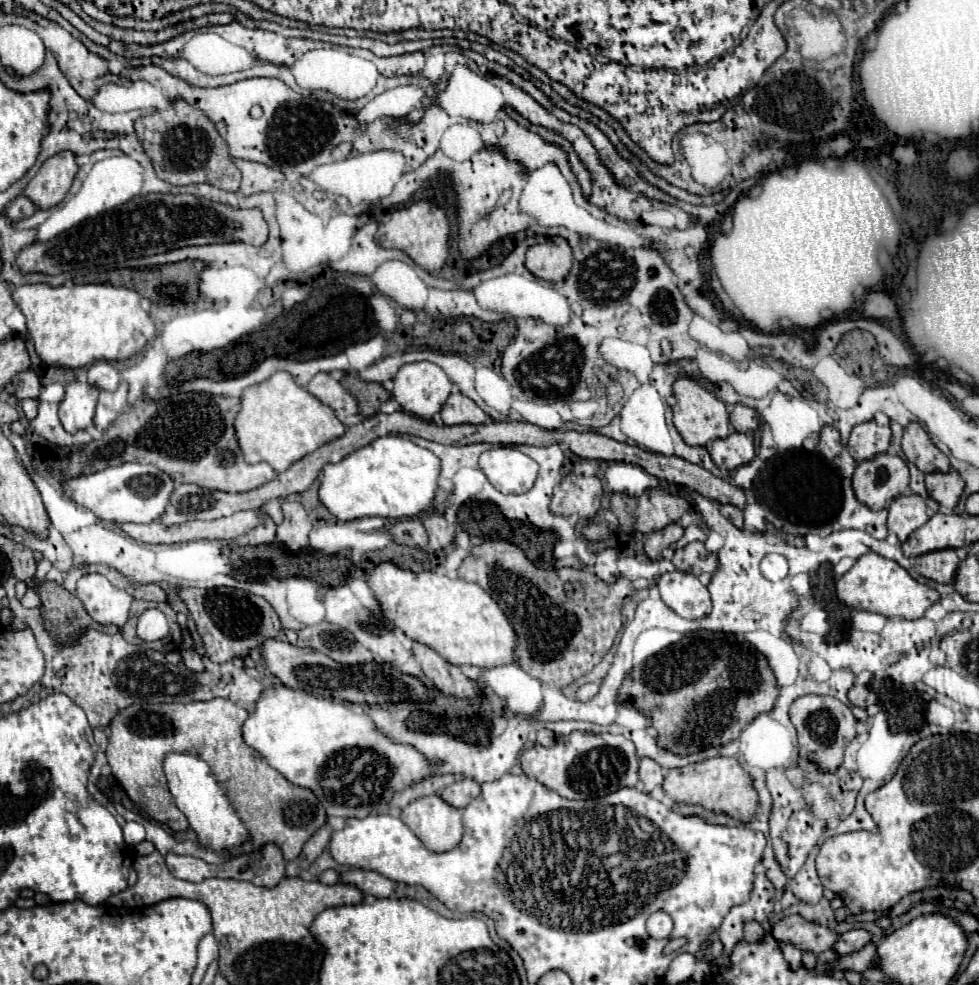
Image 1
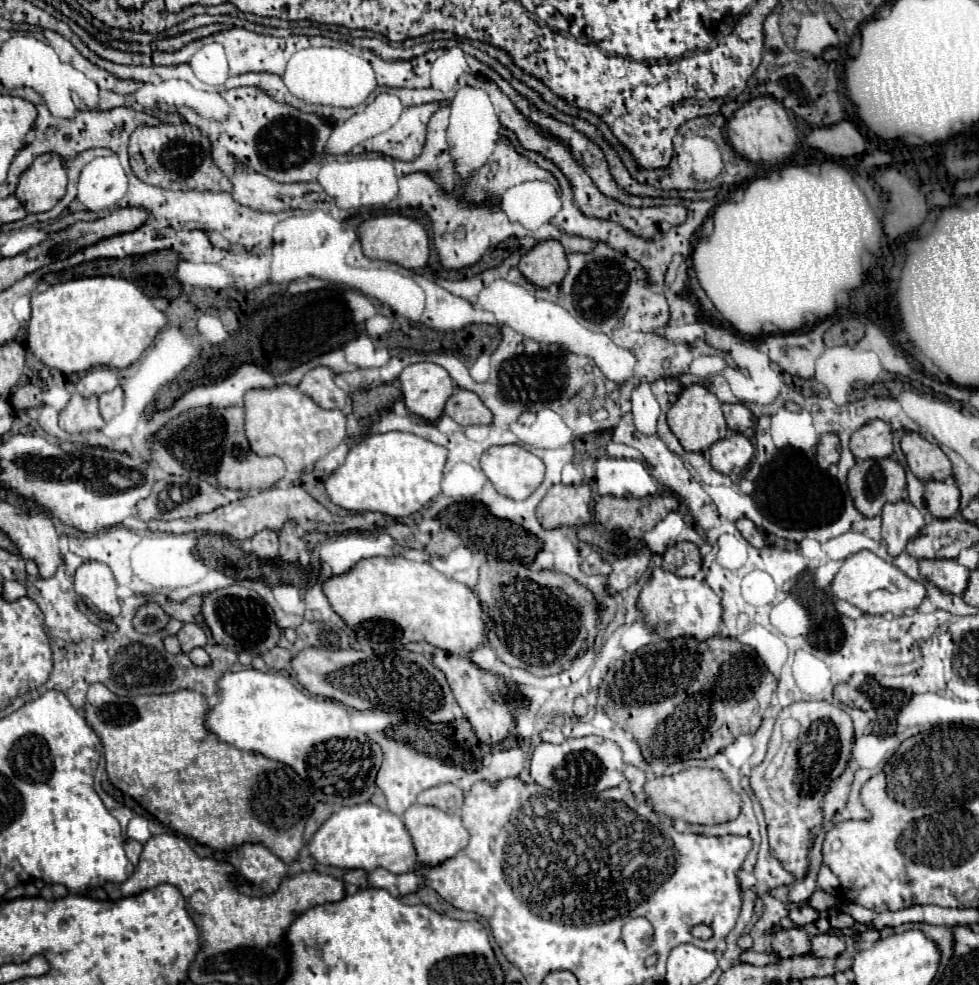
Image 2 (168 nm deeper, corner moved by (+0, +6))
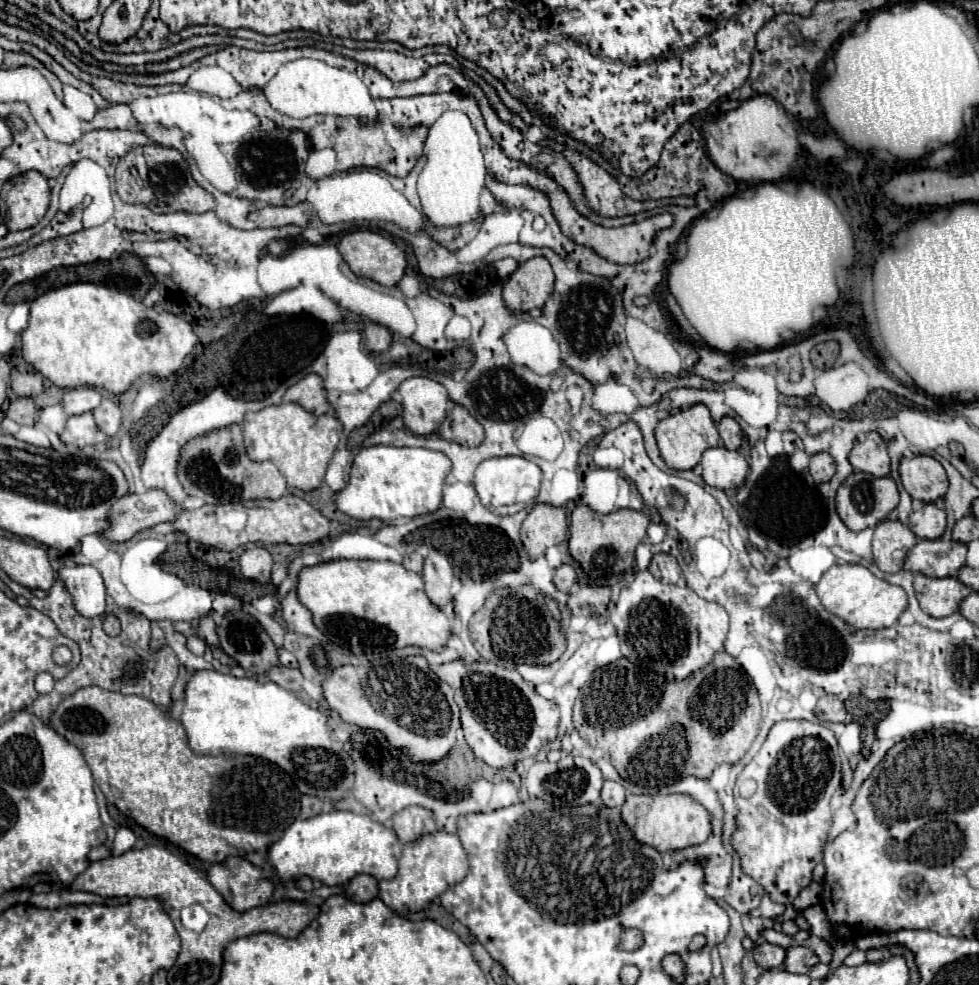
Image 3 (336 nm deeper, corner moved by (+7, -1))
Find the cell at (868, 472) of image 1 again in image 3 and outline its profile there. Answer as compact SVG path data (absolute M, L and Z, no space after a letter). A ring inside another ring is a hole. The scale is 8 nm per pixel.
M855 470L837 490L837 512L849 530L865 530L873 528L881 520L885 520L893 508L899 504L899 492L895 482L889 476L877 478L873 474L865 474Z

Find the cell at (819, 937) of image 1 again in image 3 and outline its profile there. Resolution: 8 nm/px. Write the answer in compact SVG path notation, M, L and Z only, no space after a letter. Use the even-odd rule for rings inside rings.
M763 942L761 946L755 946L753 948L753 956L755 956L755 962L763 968L773 968L773 966L781 966L785 962L785 954L787 950L781 948L781 946L775 946L775 944L769 944L769 942Z

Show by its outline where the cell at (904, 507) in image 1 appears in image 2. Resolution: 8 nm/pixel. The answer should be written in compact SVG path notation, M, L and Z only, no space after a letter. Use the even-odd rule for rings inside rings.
M886 503L882 509L882 539L888 545L888 553L892 553L892 557L900 555L924 523L924 515L912 503Z

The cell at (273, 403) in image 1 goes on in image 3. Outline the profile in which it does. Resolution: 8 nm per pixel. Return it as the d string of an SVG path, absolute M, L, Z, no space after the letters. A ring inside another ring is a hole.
M293 402L247 412L243 420L243 438L249 458L255 462L271 460L281 470L289 486L305 492L315 490L321 484L333 452L339 444L341 432L341 422L337 418L331 418L327 414L313 416Z

